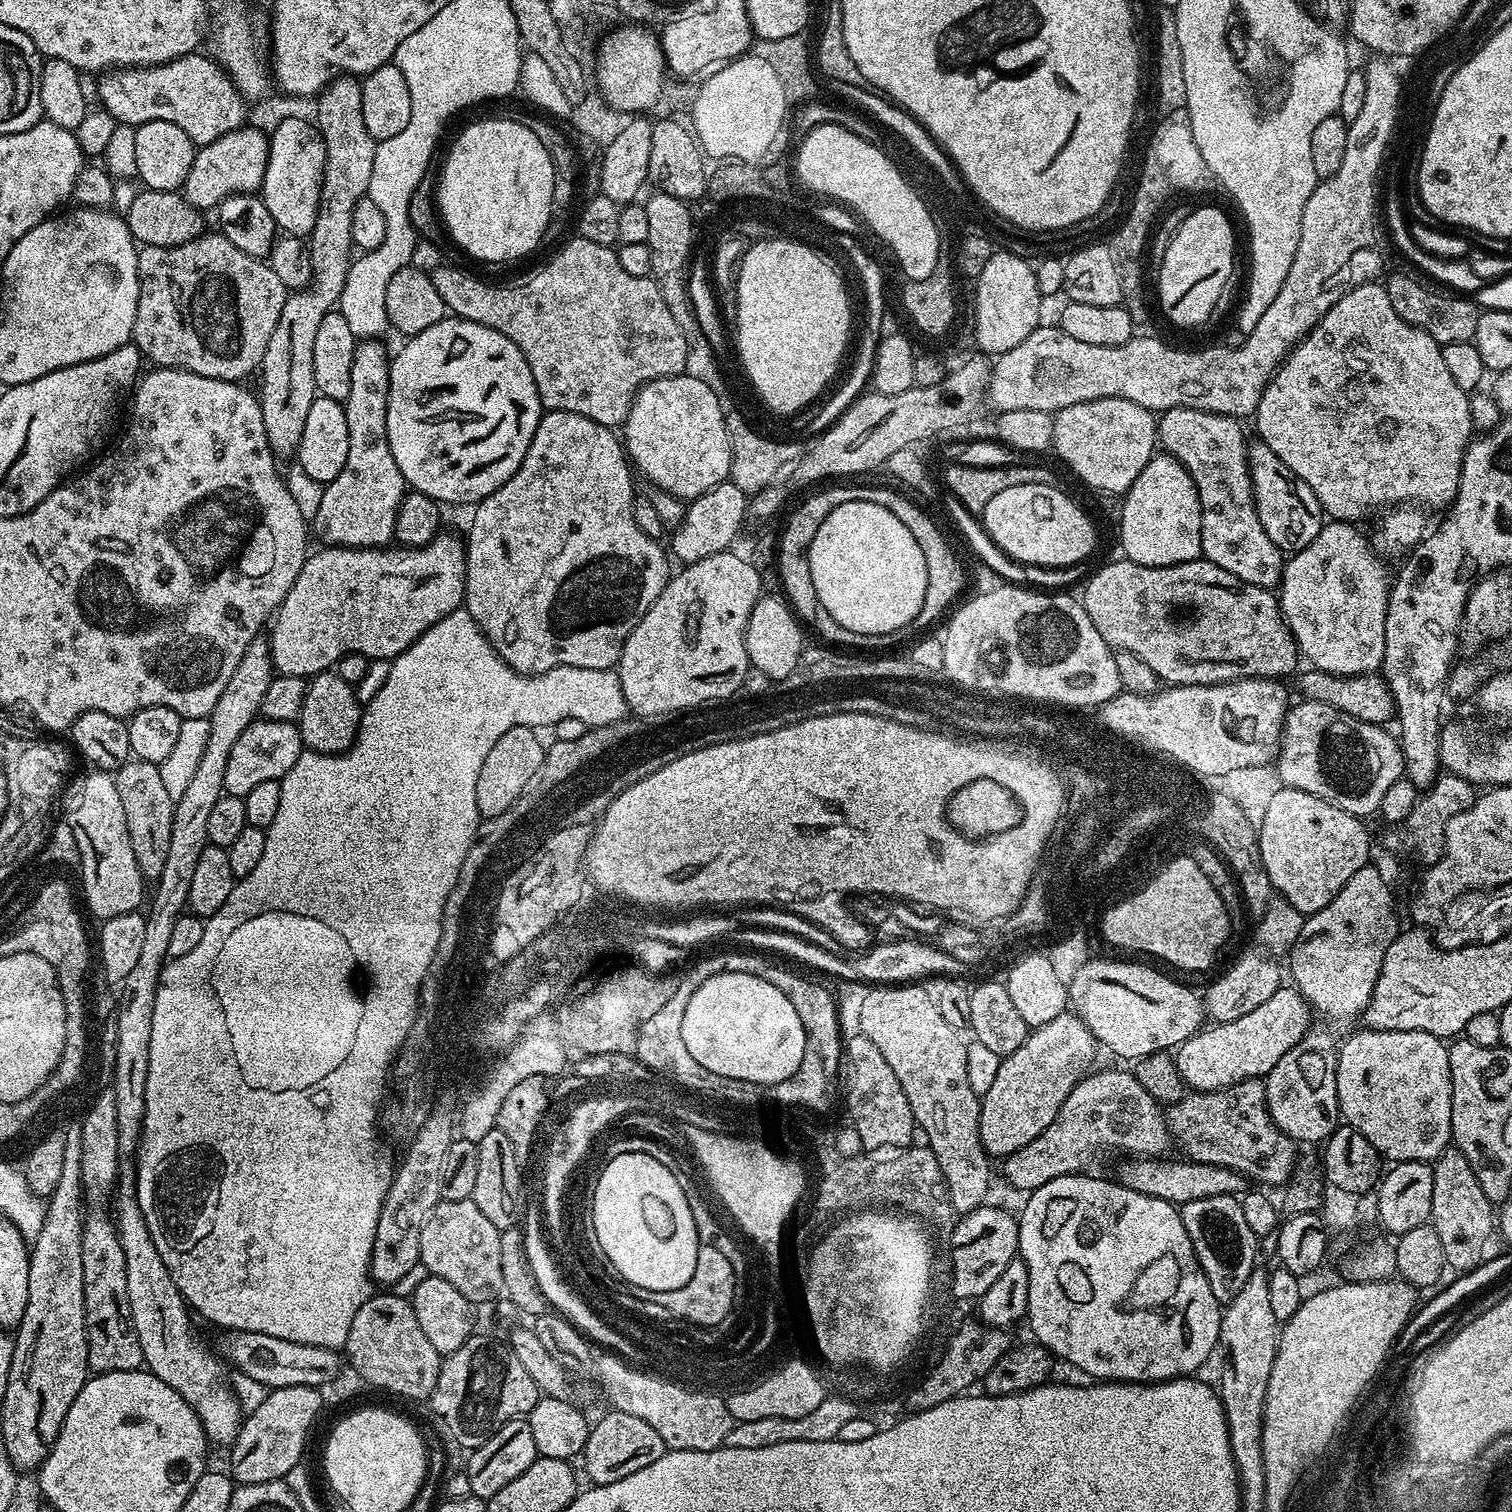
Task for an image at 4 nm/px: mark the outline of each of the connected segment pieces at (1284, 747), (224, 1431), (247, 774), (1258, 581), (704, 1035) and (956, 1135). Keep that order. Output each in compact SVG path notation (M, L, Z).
M1317 700L1293 703L1284 719L1284 735L1274 772L1285 788L1301 788L1361 818L1379 813L1382 794L1404 775L1401 741L1379 724L1367 724Z
M131 1163L119 1165L114 1204L115 1200L114 1223L122 1242L122 1254L126 1254L126 1291L130 1293L130 1314L134 1318L134 1330L138 1330L138 1342L142 1342L147 1371L153 1372L158 1378L162 1378L162 1382L182 1394L198 1414L204 1432L213 1445L231 1446L240 1433L240 1405L237 1404L233 1389L229 1386L227 1388L220 1381L225 1368L221 1357L213 1349L212 1353L196 1337L196 1332L192 1329L193 1313L190 1305L178 1290L166 1262L162 1262L162 1254L158 1254L154 1238L150 1238L144 1215L140 1213L136 1197L136 1169Z
M257 718L234 742L234 750L230 750L230 762L226 762L226 778L224 791L227 795L243 798L258 786L258 782L281 781L294 762L298 762L302 751L300 729L291 720L265 720Z
M1169 408L1158 420L1158 444L1167 455L1176 457L1181 466L1187 468L1188 473L1194 478L1194 486L1200 492L1200 505L1202 506L1202 546L1200 547L1200 551L1203 559L1209 560L1214 566L1222 566L1222 570L1234 574L1234 578L1238 578L1250 586L1272 590L1280 583L1280 579L1284 573L1286 556L1278 546L1274 546L1274 542L1270 542L1270 534L1266 534L1266 530L1258 518L1256 500L1252 497L1252 479L1250 478L1250 470L1248 469L1249 441L1247 439L1244 440L1244 432L1240 429L1240 424L1241 421L1235 416L1223 416L1222 414L1203 412L1202 410L1194 410L1193 408Z
M716 970L705 975L702 983L689 994L680 1013L680 1040L686 1042L686 1050L710 1073L725 1081L745 1080L751 1084L775 1086L783 1080L791 1080L802 1062L806 1034L798 1010L790 1003L790 998L770 986L762 978L745 972Z
M878 986L875 993L868 1000L864 1001L863 1006L863 1025L867 1029L869 1038L874 1042L874 1046L878 1046L878 1050L882 1050L882 1058L886 1058L886 1062L890 1062L890 1070L894 1070L894 1074L898 1078L898 1082L902 1082L902 1094L906 1094L907 1102L910 1102L910 1110L912 1117L916 1119L917 1125L923 1130L925 1136L928 1137L928 1147L936 1152L938 1165L941 1166L942 1174L948 1183L948 1201L956 1204L956 1214L965 1214L972 1212L975 1208L983 1205L989 1198L988 1187L992 1184L992 1168L990 1157L984 1151L980 1144L980 1101L981 1097L976 1095L971 1089L972 1078L968 1076L967 1070L967 1043L960 1041L961 1033L953 1030L947 1022L942 1018L942 1014L936 1009L935 999L931 995L928 996L920 989L920 986Z

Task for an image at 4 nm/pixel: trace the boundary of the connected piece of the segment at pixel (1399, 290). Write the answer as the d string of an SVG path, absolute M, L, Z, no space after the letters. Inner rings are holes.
M1400 272L1394 273L1389 280L1386 280L1386 287L1390 294L1390 306L1398 310L1402 319L1415 328L1422 329L1426 334L1430 334L1430 338L1437 340L1440 345L1466 342L1475 337L1481 309L1471 299L1460 294L1449 294L1435 287L1427 288L1426 285L1419 284L1414 277L1403 276Z

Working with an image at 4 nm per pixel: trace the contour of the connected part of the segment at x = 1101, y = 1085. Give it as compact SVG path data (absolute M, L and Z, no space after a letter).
M1108 1070L1085 1075L1070 1090L1066 1102L1058 1110L1054 1122L1034 1138L1022 1150L1003 1157L1005 1181L1025 1184L1029 1190L1046 1186L1059 1176L1079 1173L1080 1168L1092 1152L1099 1148L1116 1147L1129 1157L1150 1156L1160 1158L1165 1155L1174 1141L1168 1131L1167 1119L1155 1098L1142 1088L1142 1083L1131 1071Z

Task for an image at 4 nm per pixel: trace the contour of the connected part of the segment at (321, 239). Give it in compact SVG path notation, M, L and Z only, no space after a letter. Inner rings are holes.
M343 74L337 76L319 93L316 102L314 120L326 142L326 166L320 208L316 211L316 225L310 237L312 283L309 287L293 291L285 299L278 326L270 338L270 346L266 346L266 354L262 358L258 372L261 384L258 399L262 410L262 426L266 426L266 442L272 455L280 462L288 459L291 461L295 457L302 442L302 429L306 427L306 413L310 410L310 402L314 402L318 395L314 382L314 337L318 334L318 325L322 323L322 318L326 318L326 314L339 305L340 295L346 286L348 265L354 256L350 222L354 218L354 206L362 197L368 195L370 170L374 170L374 154L378 143L370 134L370 130L366 130L366 122L362 119L362 83L357 77Z

